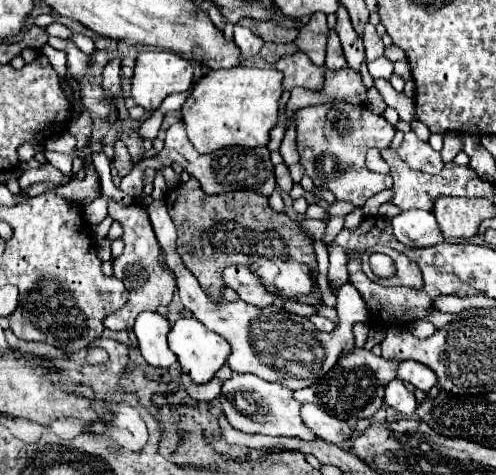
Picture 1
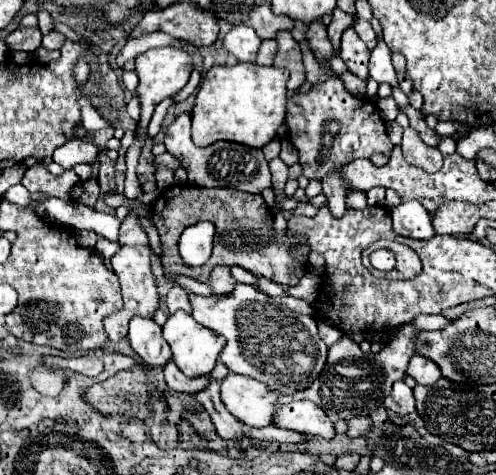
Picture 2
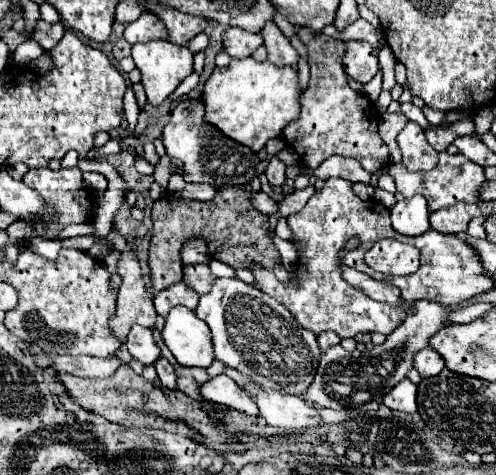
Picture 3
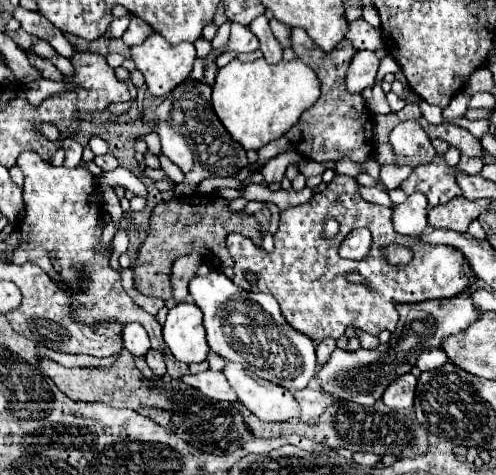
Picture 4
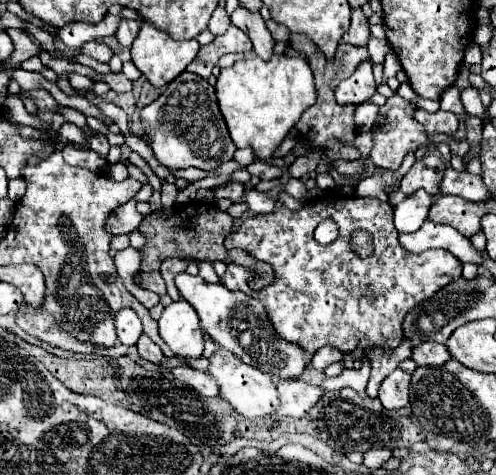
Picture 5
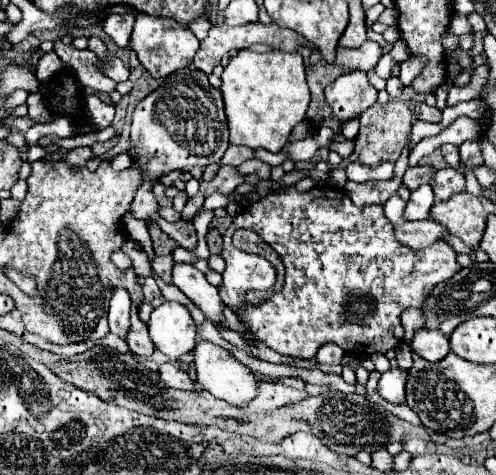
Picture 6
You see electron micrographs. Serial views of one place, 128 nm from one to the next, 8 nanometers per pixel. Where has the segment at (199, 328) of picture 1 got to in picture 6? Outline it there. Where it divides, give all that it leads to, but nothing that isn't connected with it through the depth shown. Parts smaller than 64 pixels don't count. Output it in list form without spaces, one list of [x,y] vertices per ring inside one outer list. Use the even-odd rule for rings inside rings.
[[[164,302],[154,308],[148,330],[154,346],[172,360],[196,348],[196,326],[188,308],[182,304]]]

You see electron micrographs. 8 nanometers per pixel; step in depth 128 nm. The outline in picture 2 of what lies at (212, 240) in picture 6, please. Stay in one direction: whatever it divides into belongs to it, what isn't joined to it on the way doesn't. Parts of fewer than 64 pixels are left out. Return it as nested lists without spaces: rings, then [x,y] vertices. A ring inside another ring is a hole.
[[[188,184],[188,188],[170,188],[170,194],[164,192],[152,206],[152,222],[160,234],[164,256],[162,266],[166,270],[166,276],[192,276],[200,278],[200,268],[190,268],[184,264],[184,260],[178,254],[178,238],[180,234],[200,222],[210,220],[216,226],[214,236],[214,250],[212,258],[208,260],[208,278],[214,266],[242,266],[246,270],[252,270],[256,276],[264,276],[276,284],[296,286],[296,280],[306,272],[306,262],[310,254],[310,246],[302,244],[294,238],[294,234],[288,230],[284,236],[276,236],[274,232],[274,218],[268,210],[264,198],[260,194],[248,194],[234,188],[200,188],[194,184]]]

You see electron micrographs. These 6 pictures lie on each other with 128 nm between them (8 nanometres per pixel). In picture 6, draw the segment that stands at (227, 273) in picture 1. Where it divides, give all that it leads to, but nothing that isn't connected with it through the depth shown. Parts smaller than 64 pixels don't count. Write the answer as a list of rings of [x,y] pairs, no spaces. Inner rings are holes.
[[[156,256],[156,260],[152,262],[154,272],[156,272],[166,284],[170,284],[170,272],[172,272],[172,266],[174,266],[172,256]]]

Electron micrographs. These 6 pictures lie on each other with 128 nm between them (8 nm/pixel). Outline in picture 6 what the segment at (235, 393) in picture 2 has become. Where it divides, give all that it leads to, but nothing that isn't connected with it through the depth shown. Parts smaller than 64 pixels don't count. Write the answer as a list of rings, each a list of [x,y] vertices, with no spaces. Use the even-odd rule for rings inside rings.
[[[162,364],[160,366],[160,376],[166,382],[166,386],[170,388],[180,388],[180,390],[202,390],[202,386],[198,386],[186,370],[182,370],[178,364]]]

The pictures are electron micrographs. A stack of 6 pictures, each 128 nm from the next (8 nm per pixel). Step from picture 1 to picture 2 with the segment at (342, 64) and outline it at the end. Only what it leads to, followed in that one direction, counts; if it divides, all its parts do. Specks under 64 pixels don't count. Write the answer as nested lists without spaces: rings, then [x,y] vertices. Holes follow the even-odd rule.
[[[340,8],[334,10],[332,22],[330,22],[328,28],[326,28],[326,30],[328,30],[328,40],[332,42],[332,48],[334,48],[334,54],[338,54],[342,32],[344,32],[348,26],[352,26],[352,24],[354,24],[354,18],[352,18],[352,16],[348,16],[346,12],[342,12]]]

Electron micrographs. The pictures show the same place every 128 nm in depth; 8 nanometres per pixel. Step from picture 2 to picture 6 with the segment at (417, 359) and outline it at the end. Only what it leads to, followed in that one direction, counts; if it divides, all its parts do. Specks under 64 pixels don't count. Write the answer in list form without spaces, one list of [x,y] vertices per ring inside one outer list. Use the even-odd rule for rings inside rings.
[[[422,328],[412,340],[412,350],[428,362],[440,362],[450,352],[450,342],[446,336],[440,336],[440,332],[428,332]]]

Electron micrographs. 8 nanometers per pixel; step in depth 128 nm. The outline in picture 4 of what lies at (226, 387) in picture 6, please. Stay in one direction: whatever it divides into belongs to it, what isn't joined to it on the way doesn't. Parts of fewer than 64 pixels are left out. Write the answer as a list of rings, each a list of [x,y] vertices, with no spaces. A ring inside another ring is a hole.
[[[226,362],[224,368],[224,376],[230,382],[232,390],[238,394],[238,400],[260,420],[264,422],[290,422],[290,420],[300,420],[300,406],[296,402],[296,398],[292,396],[290,390],[280,388],[272,382],[260,380],[258,376],[254,376],[252,372],[248,372],[246,368],[242,368],[242,364],[236,362]]]

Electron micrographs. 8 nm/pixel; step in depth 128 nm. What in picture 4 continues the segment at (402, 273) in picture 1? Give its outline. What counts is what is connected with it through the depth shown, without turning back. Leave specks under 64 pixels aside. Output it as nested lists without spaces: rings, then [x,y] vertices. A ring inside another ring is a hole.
[[[390,244],[390,246],[384,248],[384,258],[390,264],[394,264],[394,266],[406,266],[406,264],[410,264],[412,256],[414,256],[412,250],[406,248],[406,246],[400,246],[400,244]]]

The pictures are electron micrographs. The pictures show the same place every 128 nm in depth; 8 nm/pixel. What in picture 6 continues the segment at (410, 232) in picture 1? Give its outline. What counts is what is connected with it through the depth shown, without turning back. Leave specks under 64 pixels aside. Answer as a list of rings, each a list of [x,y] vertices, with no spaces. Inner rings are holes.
[[[422,184],[420,188],[416,188],[410,196],[410,200],[406,202],[404,208],[404,220],[426,220],[430,214],[430,208],[434,204],[434,192],[430,184]]]

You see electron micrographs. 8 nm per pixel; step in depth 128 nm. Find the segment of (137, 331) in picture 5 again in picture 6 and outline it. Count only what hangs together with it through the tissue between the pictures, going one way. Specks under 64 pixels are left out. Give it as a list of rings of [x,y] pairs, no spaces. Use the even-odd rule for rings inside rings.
[[[116,288],[112,300],[110,300],[110,310],[108,310],[108,322],[110,322],[110,332],[126,338],[130,330],[130,296],[126,290]]]

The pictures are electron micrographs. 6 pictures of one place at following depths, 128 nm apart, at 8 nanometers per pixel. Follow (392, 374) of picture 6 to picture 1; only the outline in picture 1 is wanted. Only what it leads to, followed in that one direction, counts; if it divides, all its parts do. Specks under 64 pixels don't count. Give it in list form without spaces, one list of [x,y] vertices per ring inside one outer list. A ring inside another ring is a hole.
[[[392,380],[388,386],[386,386],[386,396],[384,396],[384,402],[388,406],[392,406],[396,412],[404,414],[404,416],[410,416],[414,414],[416,410],[416,398],[412,392],[408,392],[402,384],[402,380]]]

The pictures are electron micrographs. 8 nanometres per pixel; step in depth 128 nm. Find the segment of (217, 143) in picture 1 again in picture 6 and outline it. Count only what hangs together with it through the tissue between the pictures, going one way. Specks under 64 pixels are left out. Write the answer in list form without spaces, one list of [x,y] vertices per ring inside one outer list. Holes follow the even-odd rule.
[[[240,50],[230,58],[220,78],[230,144],[280,152],[288,142],[292,128],[304,120],[310,104],[310,88],[306,84],[302,56],[298,52],[288,54],[280,50],[266,54]]]

